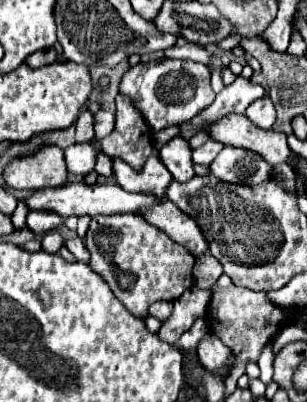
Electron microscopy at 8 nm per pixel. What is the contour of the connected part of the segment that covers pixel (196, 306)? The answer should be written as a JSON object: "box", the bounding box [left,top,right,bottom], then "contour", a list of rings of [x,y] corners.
{"box":[158,288,210,344],"contour":[[[194,288],[190,292],[184,292],[182,298],[174,300],[172,314],[162,322],[158,336],[168,344],[176,344],[178,338],[194,324],[194,320],[206,314],[208,300],[210,300],[210,290]]]}

